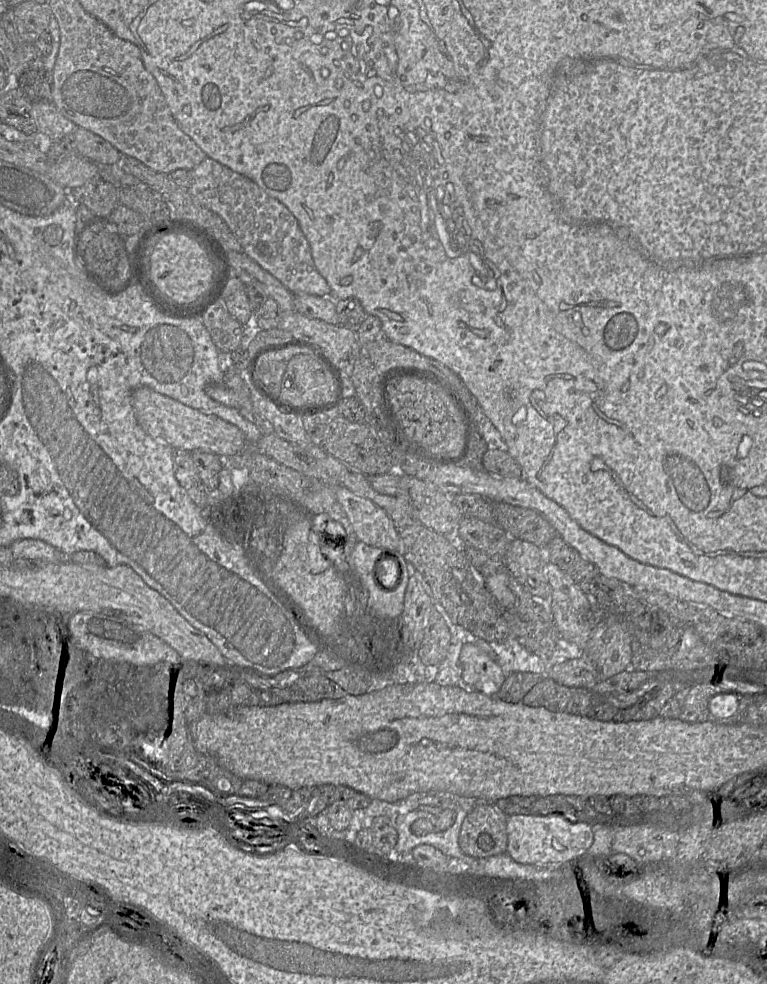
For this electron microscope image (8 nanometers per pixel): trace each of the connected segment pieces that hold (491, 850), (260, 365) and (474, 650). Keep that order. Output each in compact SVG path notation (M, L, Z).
M483 805L474 809L466 816L461 826L461 850L476 858L506 853L507 819L508 816L494 805Z
M292 347L263 354L256 363L257 377L267 387L281 387L287 363L297 354L303 354L303 349Z
M480 638L466 641L461 648L460 663L464 683L488 697L496 697L506 677L491 645Z

